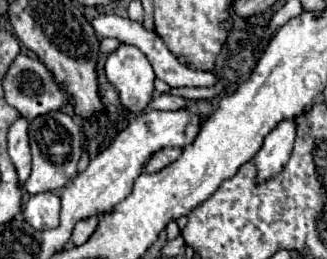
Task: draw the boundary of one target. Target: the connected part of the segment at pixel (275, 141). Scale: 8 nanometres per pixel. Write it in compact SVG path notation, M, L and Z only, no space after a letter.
M305 109L303 113L291 117L291 119L283 119L279 121L279 125L275 125L275 129L271 129L271 133L267 133L259 153L255 155L255 165L257 165L257 173L259 173L259 181L265 181L273 175L277 175L283 165L287 163L293 143L295 143L295 133L297 133L297 119L301 115L305 115L309 109Z

